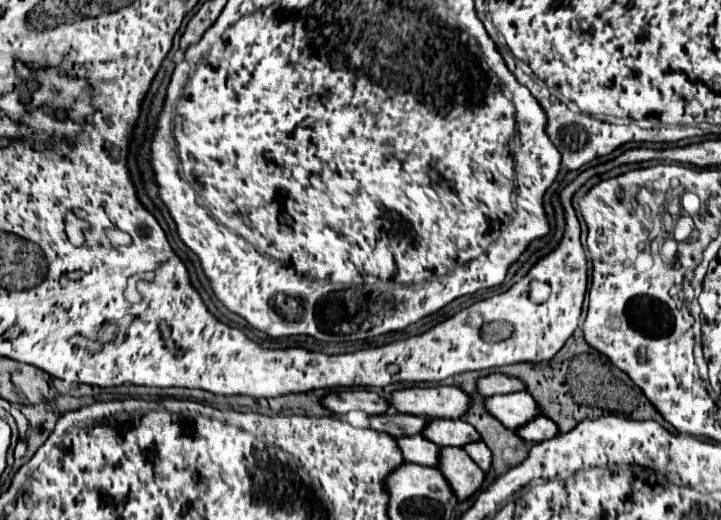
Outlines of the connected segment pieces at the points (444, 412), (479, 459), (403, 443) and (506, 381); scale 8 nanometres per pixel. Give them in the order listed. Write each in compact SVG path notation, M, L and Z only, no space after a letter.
M408 387L392 391L390 403L400 413L428 419L460 419L464 407L468 407L468 395L458 387Z
M482 441L468 443L468 445L464 445L464 451L470 455L472 461L476 461L476 463L482 467L482 471L488 471L488 467L490 467L490 459L492 459L492 453L488 451L486 443L482 443Z
M422 435L400 437L400 439L396 439L396 443L398 443L398 449L404 455L406 463L418 463L418 465L436 467L440 447L434 445L434 443L428 443L428 439L424 439Z
M490 373L486 377L476 379L476 389L480 395L490 397L490 395L498 395L498 393L522 391L524 387L520 387L520 379L512 379L512 377L502 375L502 373Z

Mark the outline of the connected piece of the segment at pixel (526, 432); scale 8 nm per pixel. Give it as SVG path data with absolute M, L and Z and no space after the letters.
M540 415L538 419L532 419L532 421L524 423L522 427L518 427L516 433L518 433L524 441L538 443L538 441L552 439L552 437L558 433L558 427L556 427L556 423L552 423L548 417L542 417L542 415Z

